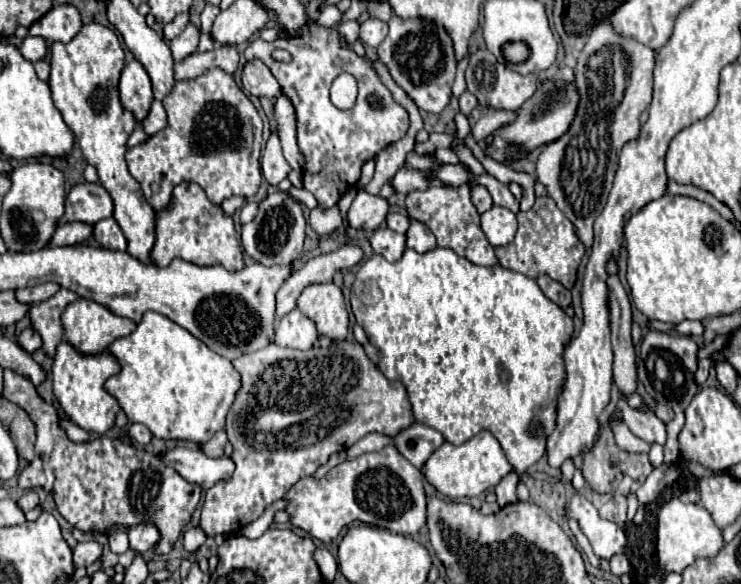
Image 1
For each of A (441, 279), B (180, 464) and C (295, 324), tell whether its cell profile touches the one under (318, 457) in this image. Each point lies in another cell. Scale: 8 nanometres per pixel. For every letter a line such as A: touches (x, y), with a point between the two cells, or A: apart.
A: touches (403, 386)
B: touches (230, 476)
C: touches (293, 348)

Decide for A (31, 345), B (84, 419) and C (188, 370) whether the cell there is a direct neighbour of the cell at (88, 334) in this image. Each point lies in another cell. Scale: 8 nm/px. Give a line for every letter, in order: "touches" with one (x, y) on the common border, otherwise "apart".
A: apart
B: touches (80, 352)
C: touches (122, 336)

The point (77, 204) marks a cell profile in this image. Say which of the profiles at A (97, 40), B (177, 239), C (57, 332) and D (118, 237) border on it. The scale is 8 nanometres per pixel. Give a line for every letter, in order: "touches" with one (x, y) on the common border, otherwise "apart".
A: touches (109, 194)
B: apart
C: apart
D: touches (101, 219)

